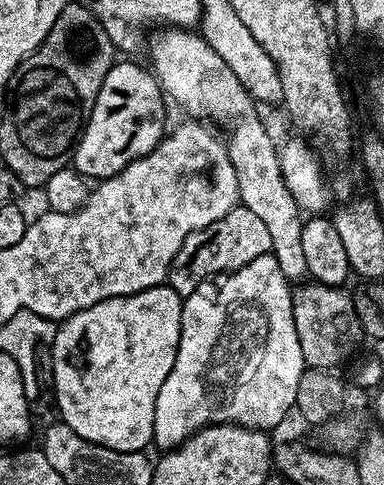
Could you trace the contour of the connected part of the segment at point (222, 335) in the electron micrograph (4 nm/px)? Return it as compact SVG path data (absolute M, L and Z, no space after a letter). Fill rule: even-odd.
M262 254L257 256L257 260L245 264L245 268L228 273L220 282L223 282L220 286L214 286L216 284L214 281L205 281L188 298L183 299L181 336L179 337L177 356L173 360L173 368L169 372L169 376L165 376L165 384L161 384L161 392L157 392L157 408L153 412L153 432L155 433L153 442L156 447L160 446L160 451L174 450L186 438L193 436L199 430L221 422L233 422L237 426L247 426L250 430L271 432L274 426L282 424L283 417L287 413L292 413L297 400L297 384L300 383L305 363L301 344L297 340L297 324L293 320L293 304L291 303L293 286L281 272L281 264L277 264L274 254Z

